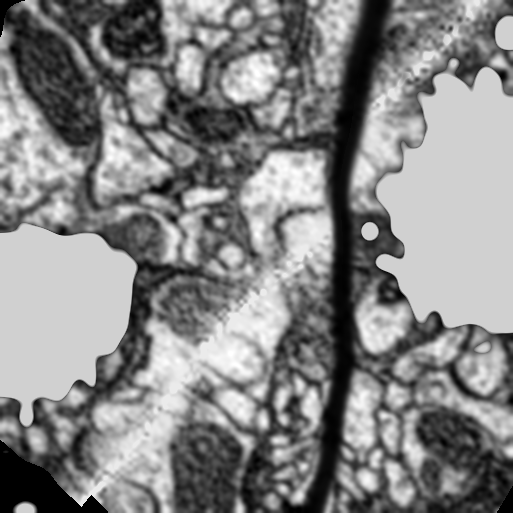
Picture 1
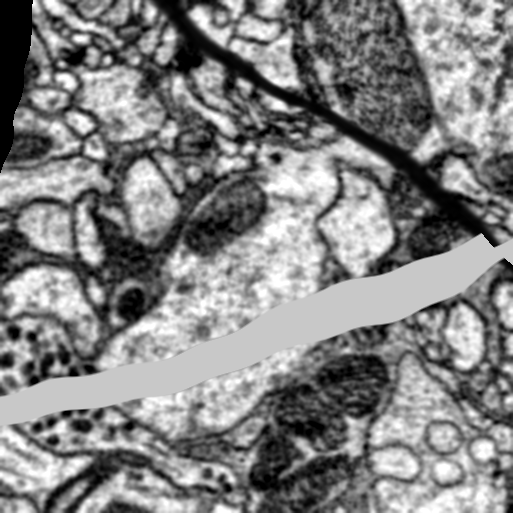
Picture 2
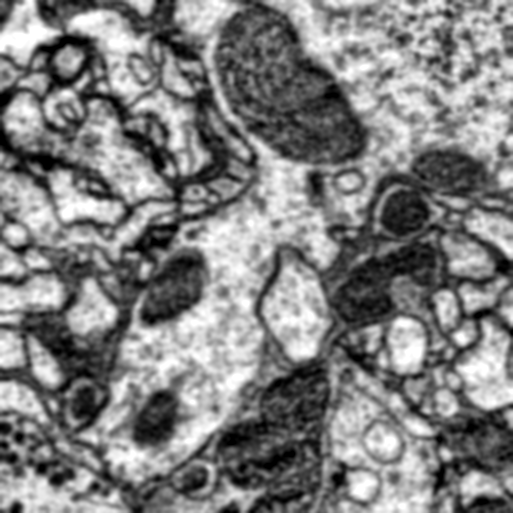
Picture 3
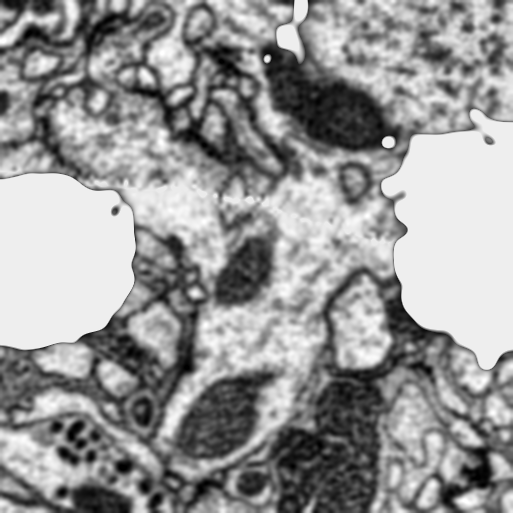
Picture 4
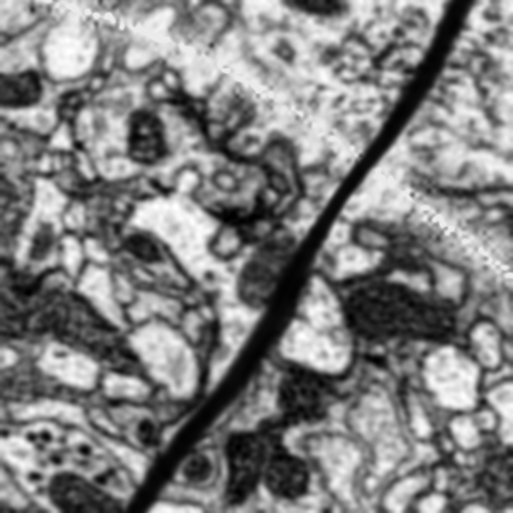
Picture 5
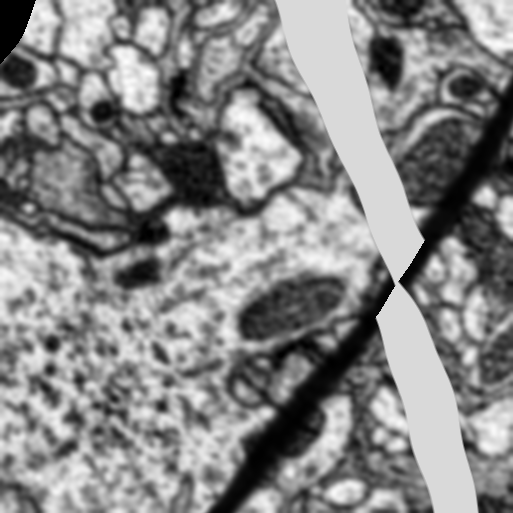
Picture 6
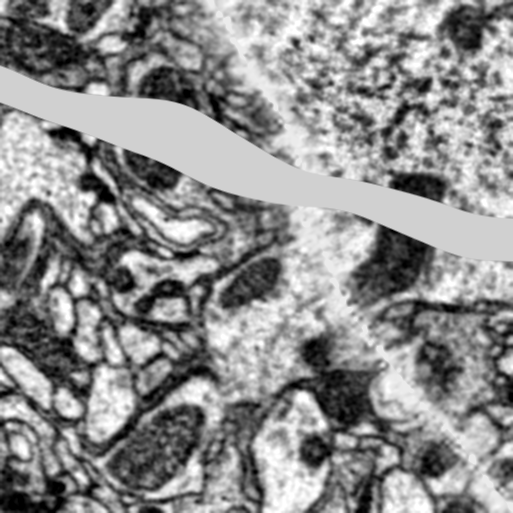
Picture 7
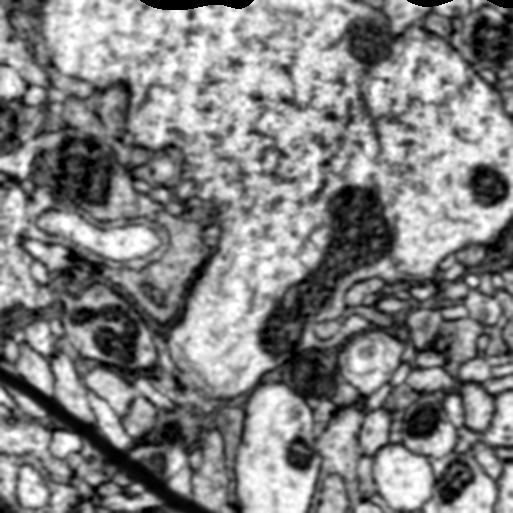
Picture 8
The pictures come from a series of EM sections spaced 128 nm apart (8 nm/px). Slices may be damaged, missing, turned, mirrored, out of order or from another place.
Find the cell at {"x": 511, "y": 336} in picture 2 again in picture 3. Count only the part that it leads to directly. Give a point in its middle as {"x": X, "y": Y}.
{"x": 469, "y": 332}

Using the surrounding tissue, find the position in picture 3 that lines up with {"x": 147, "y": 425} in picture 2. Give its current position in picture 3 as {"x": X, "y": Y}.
{"x": 103, "y": 476}

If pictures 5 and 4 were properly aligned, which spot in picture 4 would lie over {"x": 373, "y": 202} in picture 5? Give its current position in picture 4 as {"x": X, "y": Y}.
{"x": 379, "y": 201}

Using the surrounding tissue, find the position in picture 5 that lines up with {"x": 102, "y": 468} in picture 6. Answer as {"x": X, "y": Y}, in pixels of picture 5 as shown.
{"x": 374, "y": 21}

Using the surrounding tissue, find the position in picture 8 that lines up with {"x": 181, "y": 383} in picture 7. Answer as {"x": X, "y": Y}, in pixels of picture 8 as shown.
{"x": 149, "y": 405}

